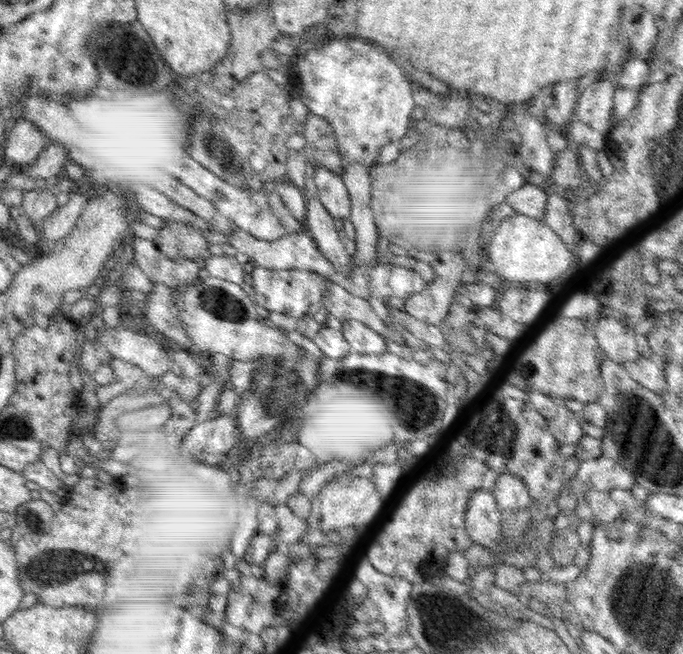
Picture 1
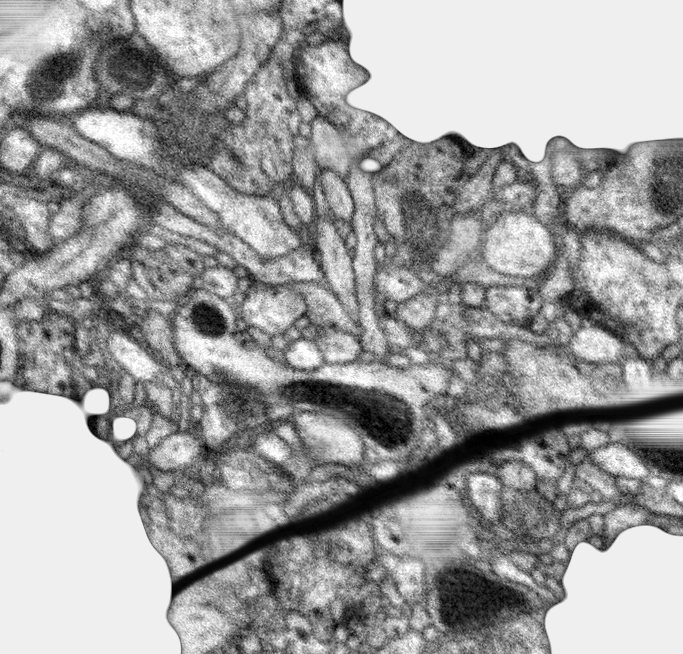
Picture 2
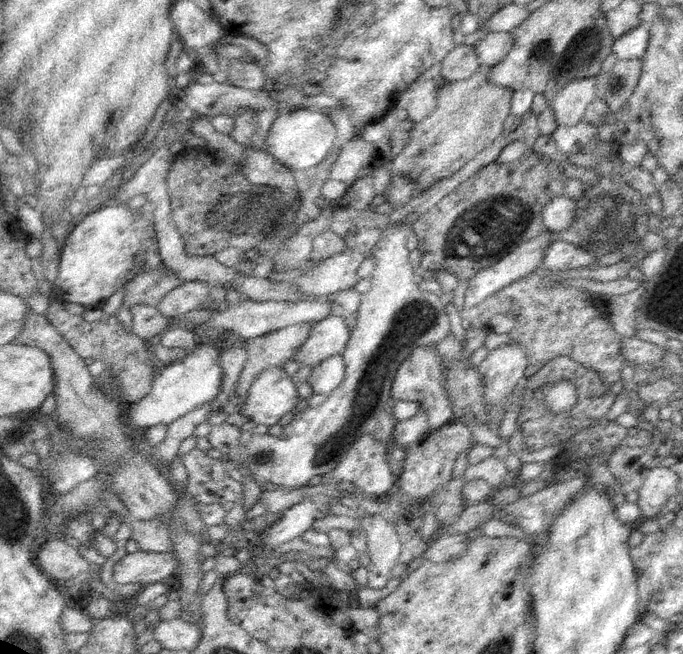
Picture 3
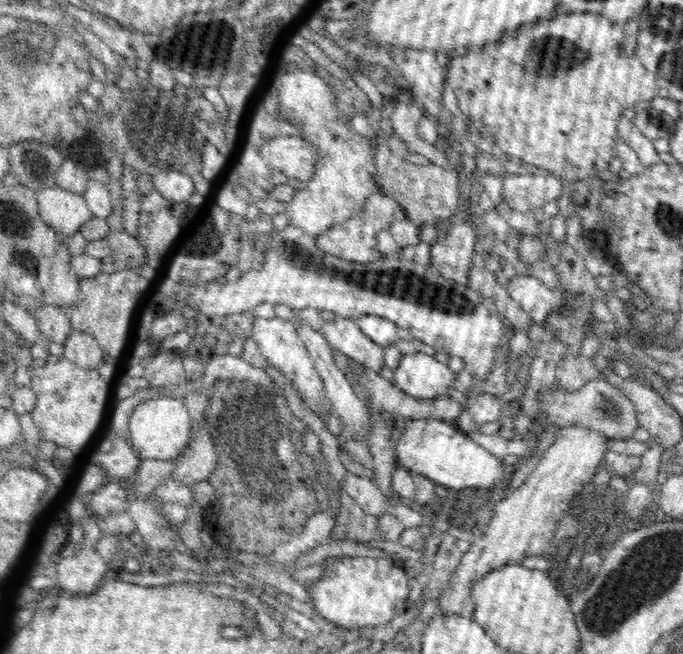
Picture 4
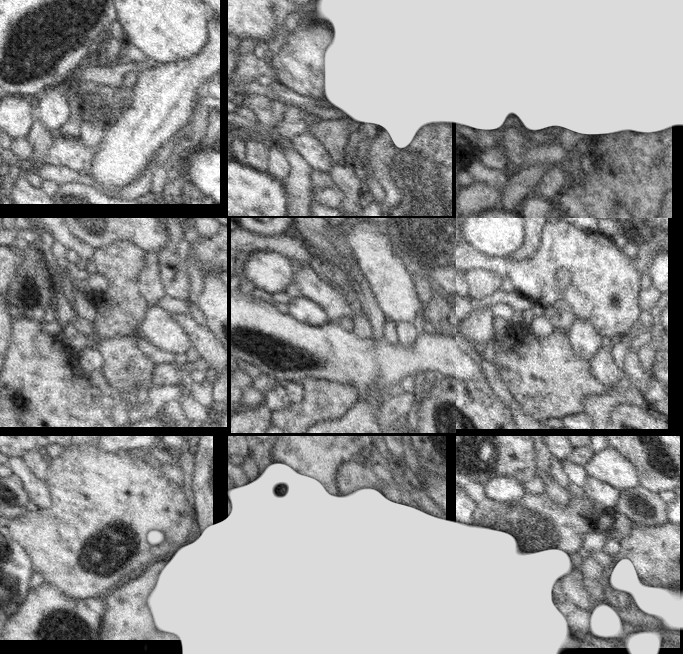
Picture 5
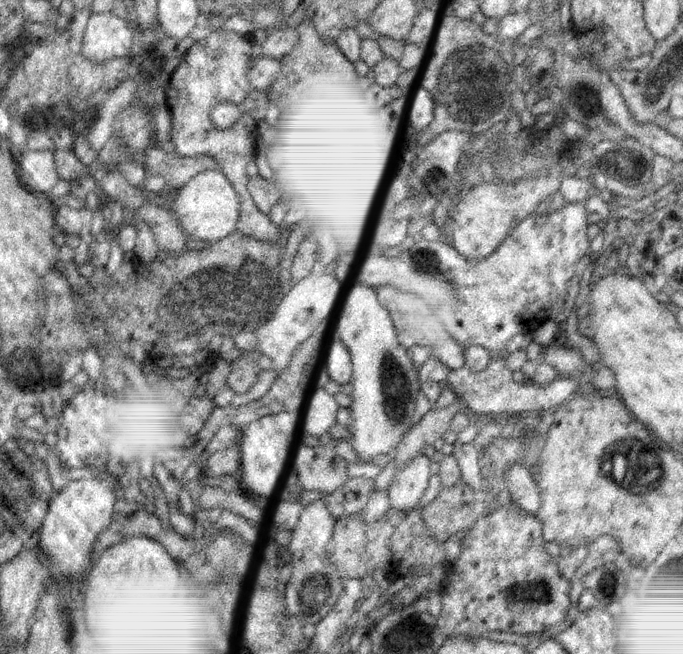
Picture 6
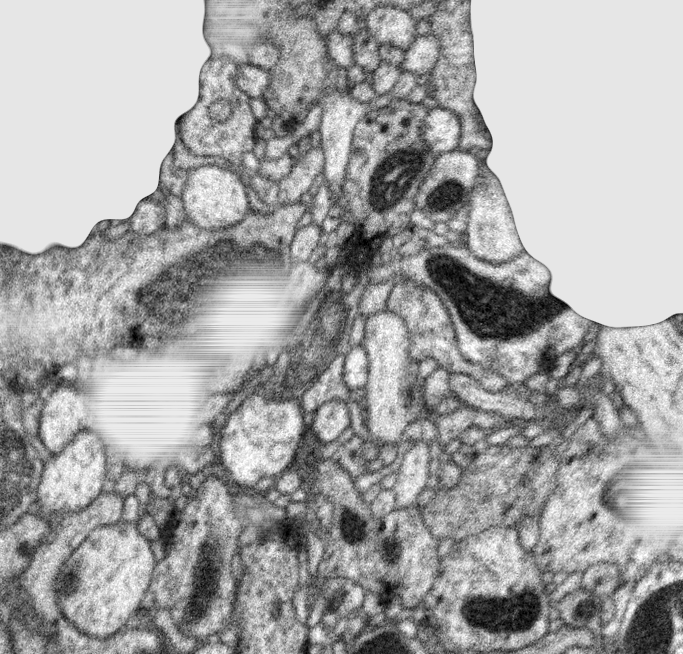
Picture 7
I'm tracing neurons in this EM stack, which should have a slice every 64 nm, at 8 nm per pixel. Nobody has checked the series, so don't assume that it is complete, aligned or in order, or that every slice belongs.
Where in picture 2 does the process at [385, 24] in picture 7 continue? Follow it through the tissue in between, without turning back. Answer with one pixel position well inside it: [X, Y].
[616, 461]

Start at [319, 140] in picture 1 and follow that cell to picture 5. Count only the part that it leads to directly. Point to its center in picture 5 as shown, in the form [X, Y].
[332, 134]

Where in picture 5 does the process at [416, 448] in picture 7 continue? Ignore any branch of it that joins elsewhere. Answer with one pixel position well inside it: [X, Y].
[158, 326]

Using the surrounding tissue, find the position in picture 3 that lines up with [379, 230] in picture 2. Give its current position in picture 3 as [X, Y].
[235, 258]

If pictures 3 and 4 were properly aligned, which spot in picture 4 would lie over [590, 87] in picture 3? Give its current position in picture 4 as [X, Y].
[46, 191]

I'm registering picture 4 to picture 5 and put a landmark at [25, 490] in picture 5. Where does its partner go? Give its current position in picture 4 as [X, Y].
[640, 127]

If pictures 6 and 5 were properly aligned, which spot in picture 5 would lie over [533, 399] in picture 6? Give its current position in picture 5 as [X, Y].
[201, 467]

